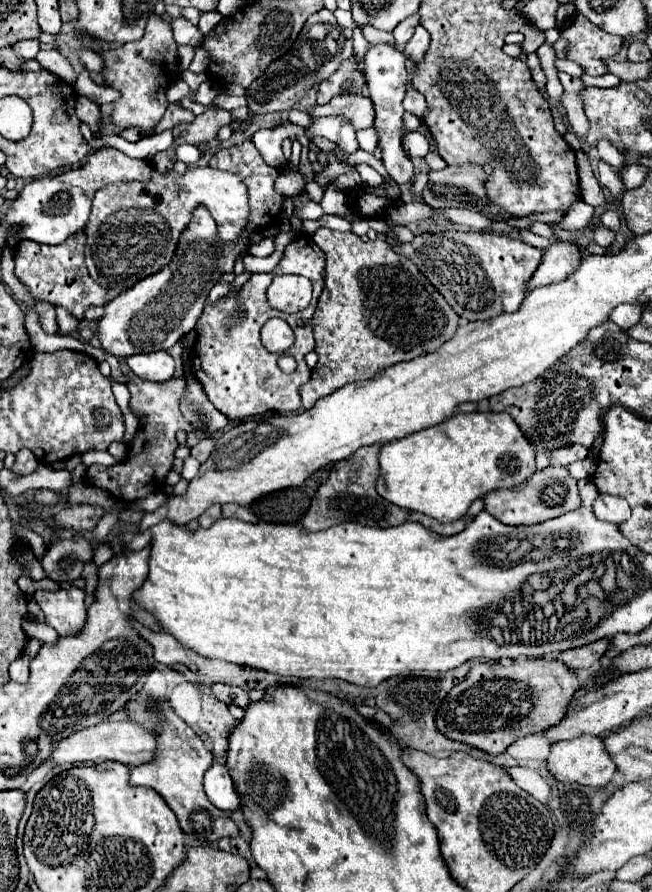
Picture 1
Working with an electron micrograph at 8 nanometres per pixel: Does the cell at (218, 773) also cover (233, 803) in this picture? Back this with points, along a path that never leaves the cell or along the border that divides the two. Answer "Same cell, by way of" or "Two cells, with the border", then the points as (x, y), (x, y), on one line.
Same cell, by way of (221, 793)

